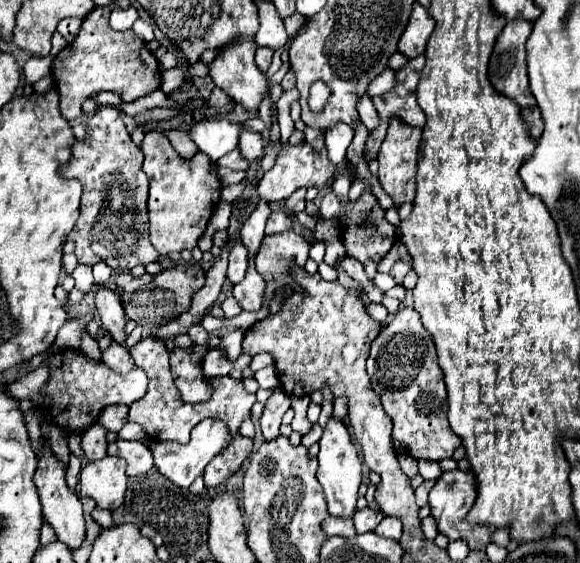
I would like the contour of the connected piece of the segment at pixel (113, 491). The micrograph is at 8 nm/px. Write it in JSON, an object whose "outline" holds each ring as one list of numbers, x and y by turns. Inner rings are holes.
{"outline":[[119,457,89,461,79,473,79,495,95,499,97,507,115,511,123,505,127,491,127,463]]}

